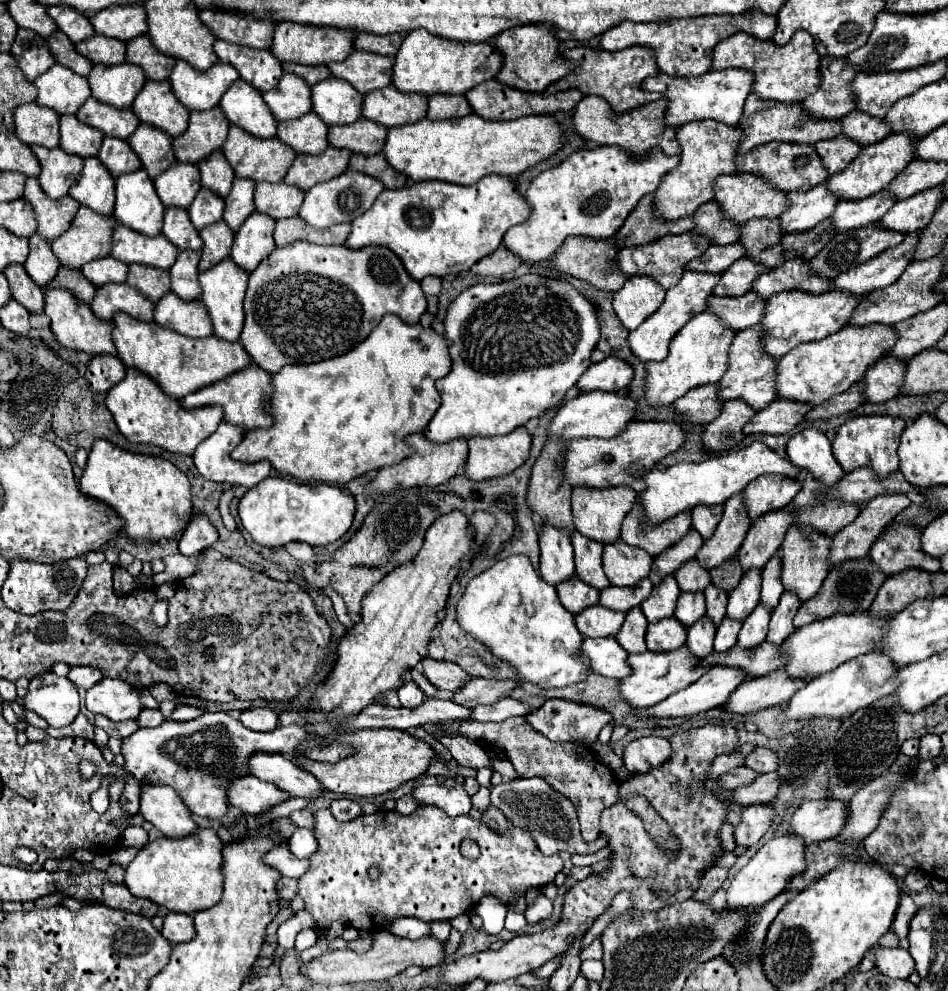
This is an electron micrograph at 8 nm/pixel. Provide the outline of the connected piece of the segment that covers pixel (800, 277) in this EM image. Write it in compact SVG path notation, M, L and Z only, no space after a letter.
M786 256L784 264L778 268L772 268L758 276L752 284L752 292L756 292L760 298L770 298L784 290L802 290L808 294L822 294L832 286L832 280L822 280L810 272L808 262Z

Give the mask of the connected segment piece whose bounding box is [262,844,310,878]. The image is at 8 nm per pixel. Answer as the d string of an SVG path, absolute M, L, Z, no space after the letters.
M276 844L270 852L264 854L262 860L264 860L264 864L268 864L270 868L278 870L282 876L288 876L288 878L300 878L308 870L308 866L310 866L308 860L296 858L288 850L286 844Z

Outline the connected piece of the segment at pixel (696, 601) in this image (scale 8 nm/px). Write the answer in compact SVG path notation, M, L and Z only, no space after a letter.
M682 592L680 594L680 600L676 604L676 612L674 612L674 618L684 624L686 628L696 624L702 616L706 614L706 606L704 606L704 594L702 592Z

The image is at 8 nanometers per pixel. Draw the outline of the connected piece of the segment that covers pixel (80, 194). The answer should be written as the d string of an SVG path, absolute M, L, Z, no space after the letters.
M86 158L84 168L78 180L72 184L70 192L78 204L102 214L110 216L114 208L114 180L110 172L100 164L98 158Z

